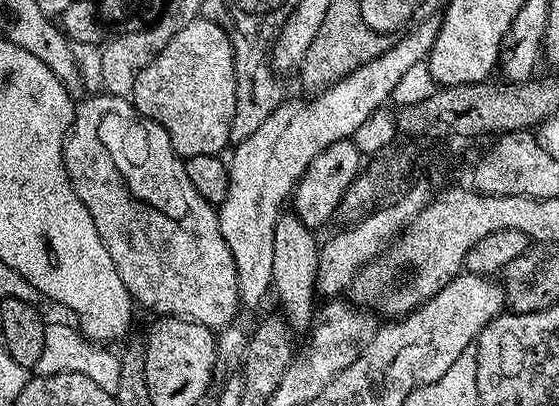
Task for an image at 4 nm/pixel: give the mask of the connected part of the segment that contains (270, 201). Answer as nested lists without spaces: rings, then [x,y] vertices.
[[[435,18],[414,25],[388,52],[362,64],[345,78],[312,95],[310,97],[312,100],[288,99],[261,124],[256,133],[249,134],[249,138],[240,140],[234,145],[235,153],[229,156],[227,165],[229,190],[222,204],[218,205],[217,211],[221,234],[237,266],[239,298],[244,305],[259,304],[263,300],[263,295],[266,292],[268,295],[272,291],[273,230],[277,230],[277,218],[284,211],[283,203],[286,200],[288,203],[289,197],[294,193],[295,185],[306,174],[311,160],[317,158],[321,150],[333,146],[333,142],[354,137],[357,126],[361,126],[365,118],[369,118],[378,108],[384,107],[392,99],[397,82],[401,82],[401,74],[405,74],[405,70],[409,70],[411,66],[424,63],[431,55],[431,47],[435,45],[439,26],[440,21]]]

